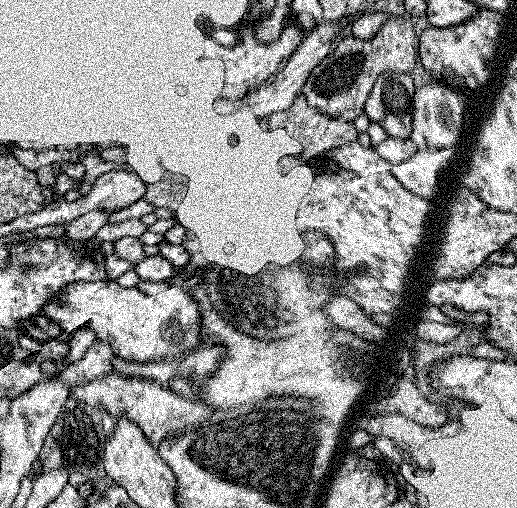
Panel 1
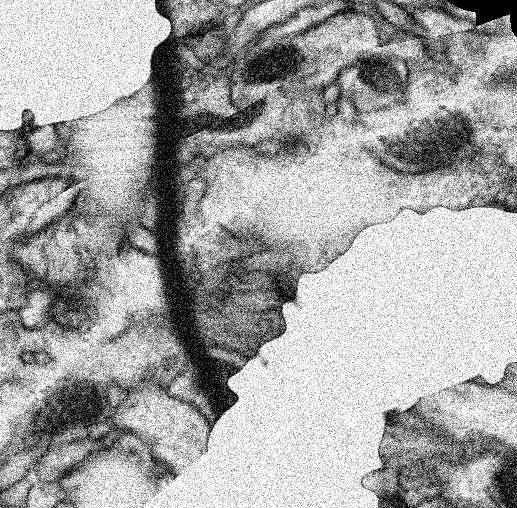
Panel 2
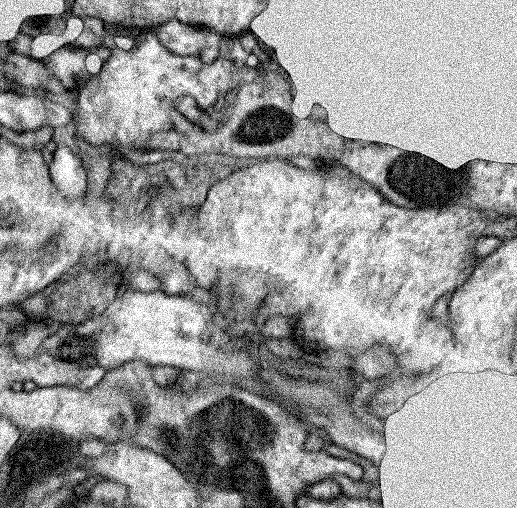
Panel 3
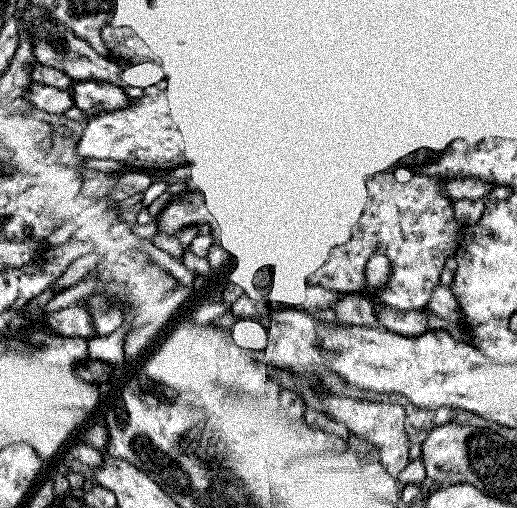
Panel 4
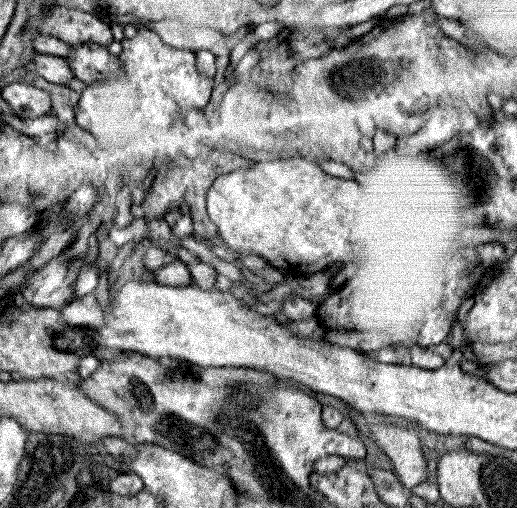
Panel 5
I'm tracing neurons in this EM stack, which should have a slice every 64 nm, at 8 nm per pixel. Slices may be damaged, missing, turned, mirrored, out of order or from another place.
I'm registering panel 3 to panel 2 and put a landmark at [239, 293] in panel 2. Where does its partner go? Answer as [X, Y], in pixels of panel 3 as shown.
[263, 338]

